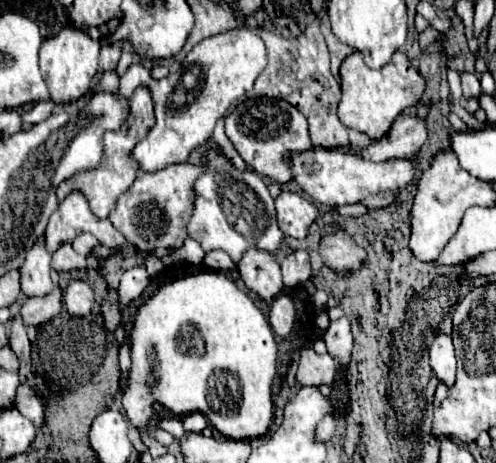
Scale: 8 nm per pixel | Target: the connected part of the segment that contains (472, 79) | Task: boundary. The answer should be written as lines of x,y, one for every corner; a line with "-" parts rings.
464,72
462,74
462,90
464,90
466,98
476,98
476,94
480,94
480,80
474,74

